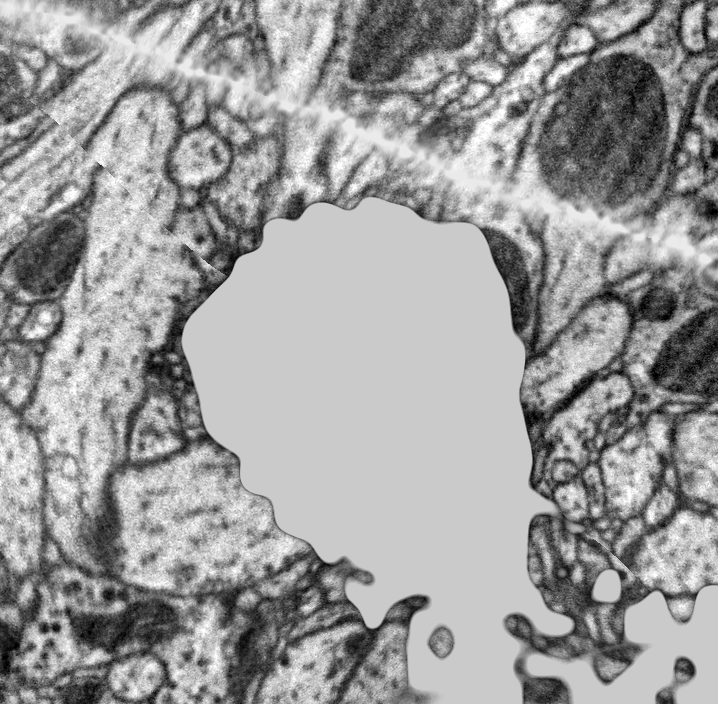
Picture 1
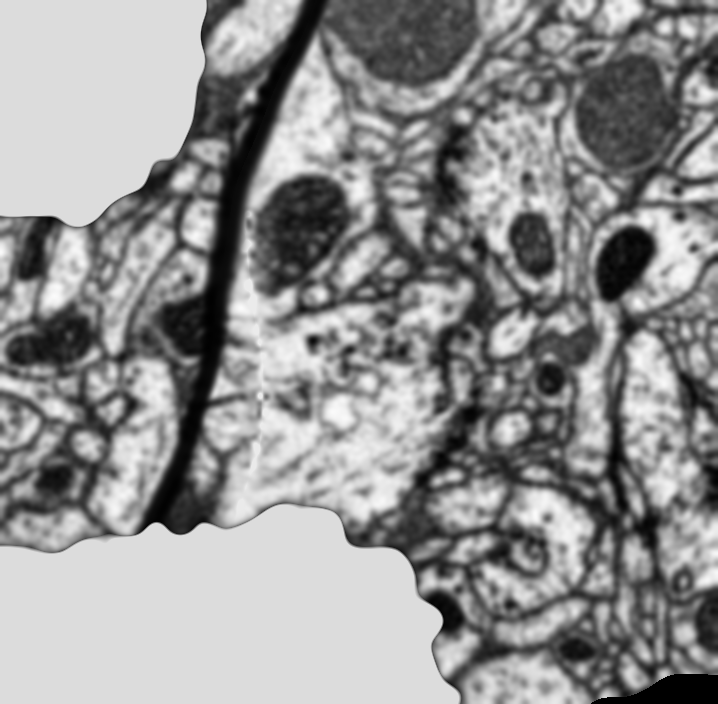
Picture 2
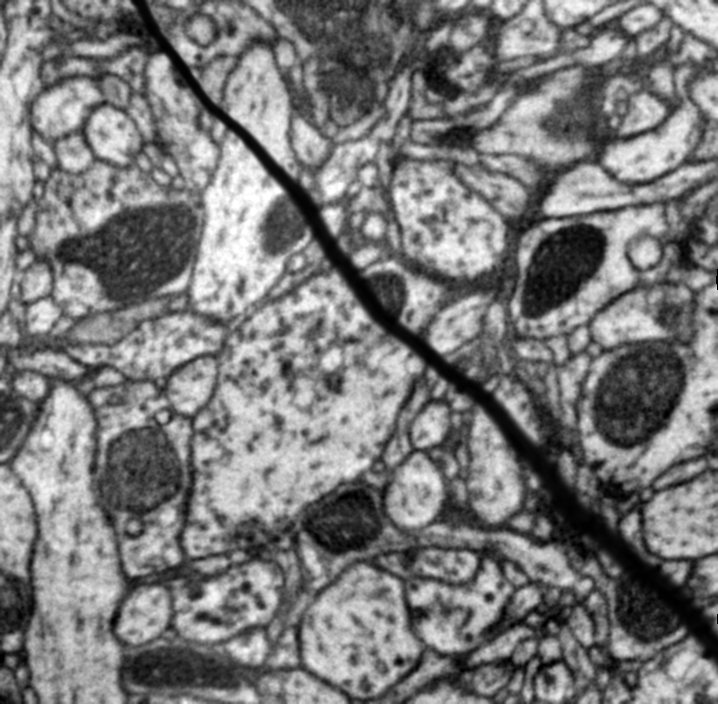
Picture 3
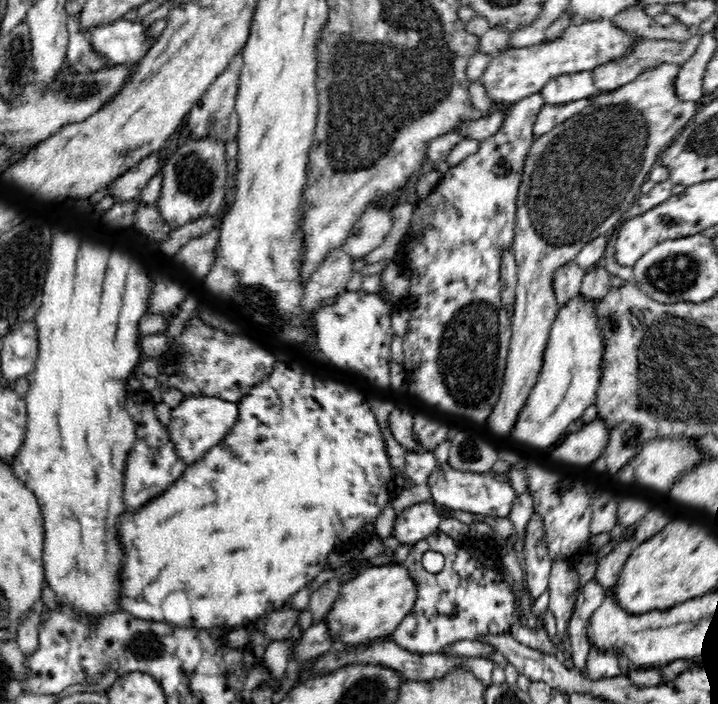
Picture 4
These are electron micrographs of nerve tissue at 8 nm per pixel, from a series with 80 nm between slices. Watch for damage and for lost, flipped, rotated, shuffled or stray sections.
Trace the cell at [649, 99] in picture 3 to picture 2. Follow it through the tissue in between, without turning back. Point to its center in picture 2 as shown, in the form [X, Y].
[704, 120]

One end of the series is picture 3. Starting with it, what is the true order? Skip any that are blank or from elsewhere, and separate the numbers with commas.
3, 2, 4, 1

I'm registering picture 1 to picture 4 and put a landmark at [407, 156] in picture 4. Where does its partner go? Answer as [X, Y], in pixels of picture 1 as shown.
[424, 88]

